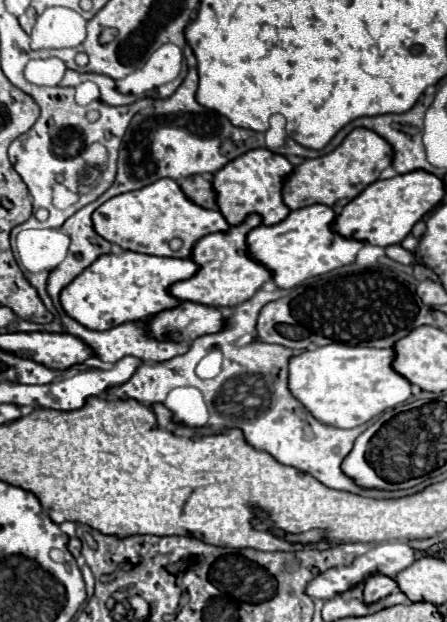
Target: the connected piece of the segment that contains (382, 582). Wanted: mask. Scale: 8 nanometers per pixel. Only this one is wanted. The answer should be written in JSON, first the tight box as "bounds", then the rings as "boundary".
{"bounds":[364,574,398,604],"boundary":[[[374,574],[364,584],[364,602],[376,604],[378,600],[390,596],[390,592],[396,592],[396,590],[398,590],[398,584],[392,578],[382,576],[382,574]]]}

